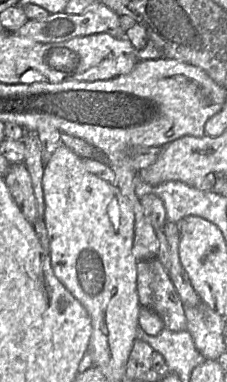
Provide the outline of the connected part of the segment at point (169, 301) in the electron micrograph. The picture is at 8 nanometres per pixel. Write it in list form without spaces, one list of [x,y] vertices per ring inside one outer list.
[[[157,258],[138,260],[137,292],[140,305],[156,312],[166,328],[187,330],[184,305],[169,273]]]

